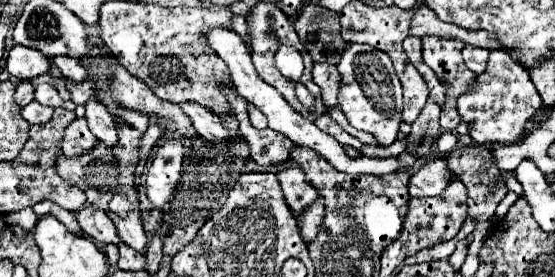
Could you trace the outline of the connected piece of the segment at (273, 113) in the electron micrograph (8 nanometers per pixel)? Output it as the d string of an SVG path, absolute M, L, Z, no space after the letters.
M214 28L210 30L208 34L208 42L212 46L212 50L228 64L230 68L230 76L232 76L232 82L238 90L240 96L244 96L248 102L252 102L266 118L268 118L268 126L280 134L284 134L286 138L290 138L294 144L302 146L302 148L310 148L314 150L316 154L320 154L324 160L328 160L338 172L344 172L344 174L372 174L372 176L386 176L386 174L392 174L392 172L398 172L402 170L400 162L398 162L398 156L390 156L390 158L370 158L370 156L356 156L356 158L350 158L344 150L344 146L332 138L330 134L322 132L314 122L306 120L300 112L296 112L286 100L282 94L278 94L278 90L274 90L270 84L266 84L258 72L254 70L254 64L252 64L252 58L250 58L250 52L246 48L246 44L240 40L240 36L234 32L234 30L226 30L226 28Z

